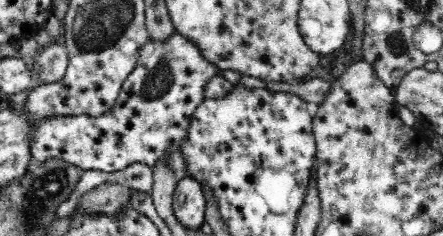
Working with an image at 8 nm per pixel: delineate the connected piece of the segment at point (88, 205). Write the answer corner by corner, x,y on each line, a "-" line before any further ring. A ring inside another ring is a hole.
100,184
98,188
84,194
76,206
83,208
83,212
96,214
116,214
126,208
130,200
130,190
120,184

